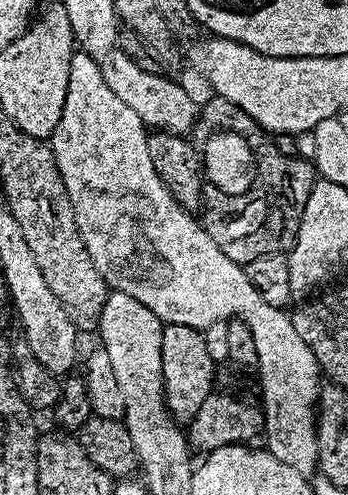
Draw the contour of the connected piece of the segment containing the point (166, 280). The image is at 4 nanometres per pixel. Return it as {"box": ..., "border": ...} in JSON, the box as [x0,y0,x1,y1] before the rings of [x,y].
{"box":[48,52,320,475],"border":[[[75,52],[74,58],[70,60],[68,91],[64,99],[60,123],[56,123],[54,134],[48,138],[48,144],[50,150],[56,155],[56,167],[60,167],[64,187],[68,191],[68,199],[72,203],[72,211],[76,215],[76,227],[80,231],[80,239],[84,239],[84,247],[88,251],[88,255],[92,255],[92,263],[96,263],[96,271],[100,271],[100,275],[106,280],[107,286],[111,290],[118,290],[139,300],[144,307],[148,307],[166,325],[187,325],[193,329],[205,331],[213,321],[238,318],[244,324],[247,324],[256,341],[256,353],[259,355],[256,374],[262,380],[262,401],[260,400],[260,405],[264,410],[265,448],[276,459],[280,459],[280,463],[288,463],[288,467],[292,467],[297,473],[303,475],[313,474],[318,467],[318,431],[316,428],[316,402],[320,392],[318,360],[314,358],[314,353],[308,347],[308,343],[304,343],[304,339],[300,339],[300,335],[296,335],[293,316],[286,309],[277,309],[272,307],[272,303],[264,303],[260,291],[256,291],[256,287],[252,287],[245,268],[228,267],[225,251],[220,249],[216,239],[212,239],[212,235],[206,230],[205,224],[199,218],[197,221],[194,218],[195,214],[191,210],[185,209],[183,205],[176,203],[176,199],[168,191],[168,187],[164,187],[160,175],[156,175],[156,167],[152,167],[152,159],[148,156],[147,136],[148,129],[147,126],[143,125],[140,115],[136,115],[136,111],[132,111],[132,107],[126,106],[116,96],[116,91],[112,91],[112,87],[108,87],[108,83],[104,83],[101,64],[91,57],[89,53]]]}

